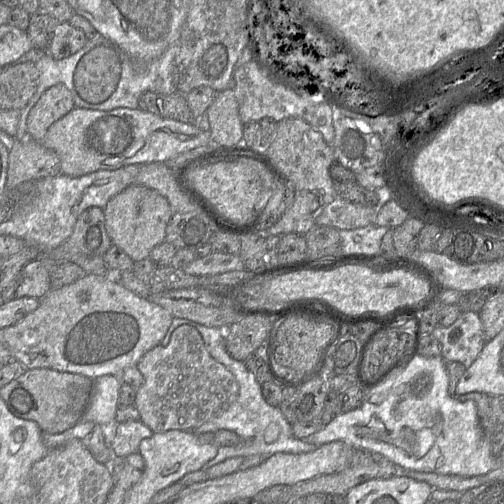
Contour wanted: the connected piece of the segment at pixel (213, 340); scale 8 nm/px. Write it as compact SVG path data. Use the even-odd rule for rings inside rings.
M173 317L167 333L161 341L162 346L167 346L172 333L179 326L186 324L196 328L202 336L206 350L213 359L224 365L236 378L239 384L239 394L234 403L219 416L207 421L196 429L196 434L229 430L235 432L242 441L236 446L220 446L217 455L210 460L205 468L212 467L226 459L251 455L273 455L277 452L305 453L316 450L314 444L296 438L292 432L292 425L285 418L278 407L269 405L262 396L261 385L255 376L246 368L244 362L234 359L226 350L224 331L226 328L208 327L186 318Z

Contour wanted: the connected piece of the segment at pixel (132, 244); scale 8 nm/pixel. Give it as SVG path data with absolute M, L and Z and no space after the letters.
M131 184L106 204L105 228L112 245L121 248L134 262L141 261L149 257L154 247L165 241L166 227L172 214L164 196L146 186Z

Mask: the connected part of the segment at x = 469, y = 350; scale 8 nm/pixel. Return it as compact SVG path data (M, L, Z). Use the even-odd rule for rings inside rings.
M462 312L450 326L438 325L432 335L441 344L441 356L445 362L460 362L466 368L485 345L484 327L476 312Z

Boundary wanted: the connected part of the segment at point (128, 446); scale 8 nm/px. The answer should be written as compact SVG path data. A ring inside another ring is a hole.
M140 420L119 423L108 430L110 431L110 447L114 451L114 459L125 459L130 454L138 453L140 442L154 434Z

